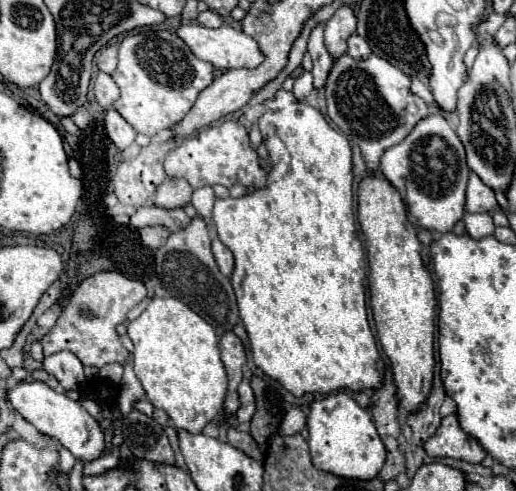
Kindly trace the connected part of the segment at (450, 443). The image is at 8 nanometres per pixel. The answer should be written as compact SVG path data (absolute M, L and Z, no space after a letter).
M451 414L441 420L439 430L425 442L425 452L433 458L459 458L471 464L479 464L487 454L481 444L465 434L457 422L457 416Z

